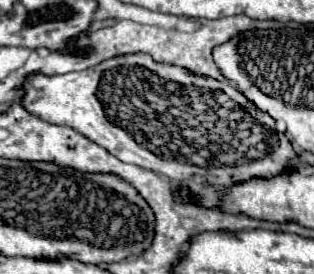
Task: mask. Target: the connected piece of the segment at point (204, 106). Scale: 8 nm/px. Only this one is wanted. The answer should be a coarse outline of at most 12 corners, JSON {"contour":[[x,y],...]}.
{"contour":[[117,55],[21,105],[191,189],[295,157],[233,85]]}

